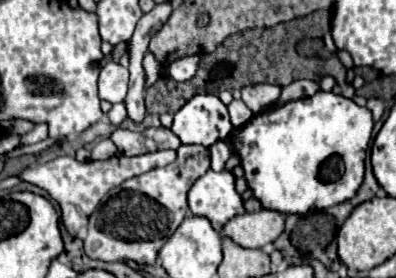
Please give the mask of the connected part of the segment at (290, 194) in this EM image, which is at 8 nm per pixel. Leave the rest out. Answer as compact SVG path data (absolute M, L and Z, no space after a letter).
M318 90L310 98L298 102L286 102L286 106L274 106L266 112L254 114L246 124L236 126L228 134L228 142L238 154L248 188L262 208L284 212L284 214L306 214L308 210L324 210L334 204L350 200L364 178L364 158L372 140L374 121L368 108L334 94Z

